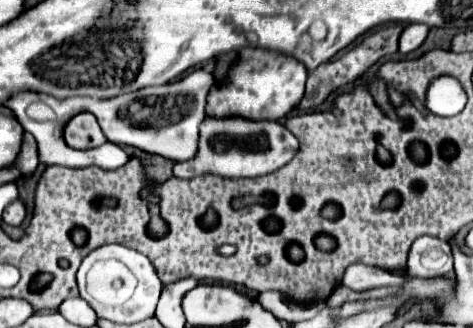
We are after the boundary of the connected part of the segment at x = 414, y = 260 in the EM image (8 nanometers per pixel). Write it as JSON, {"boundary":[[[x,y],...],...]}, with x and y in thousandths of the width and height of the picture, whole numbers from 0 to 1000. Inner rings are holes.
{"boundary":[[[905,716],[882,726],[865,765],[860,826],[899,851],[953,832],[958,777],[949,741]]]}

